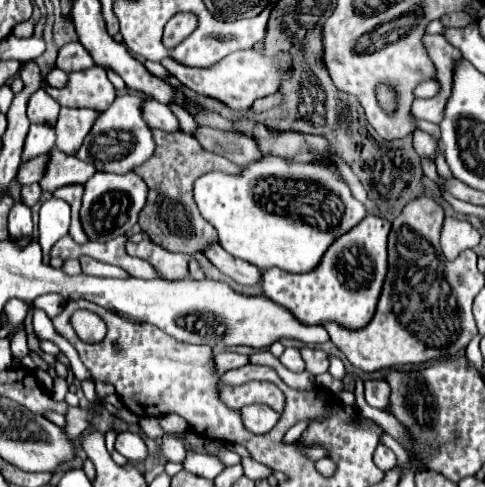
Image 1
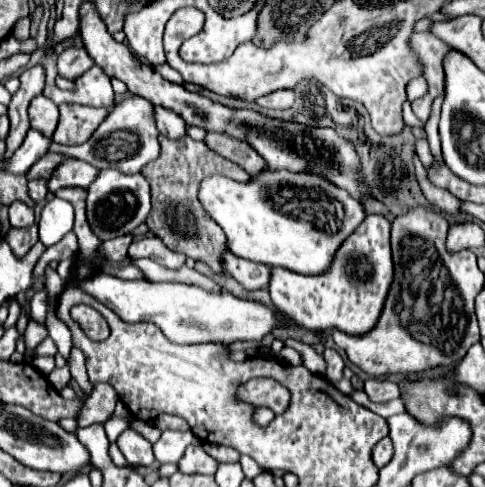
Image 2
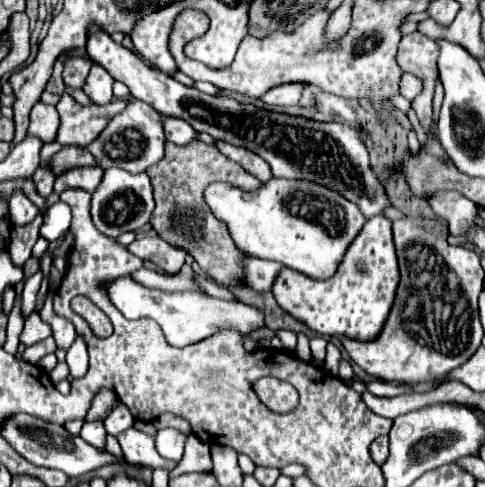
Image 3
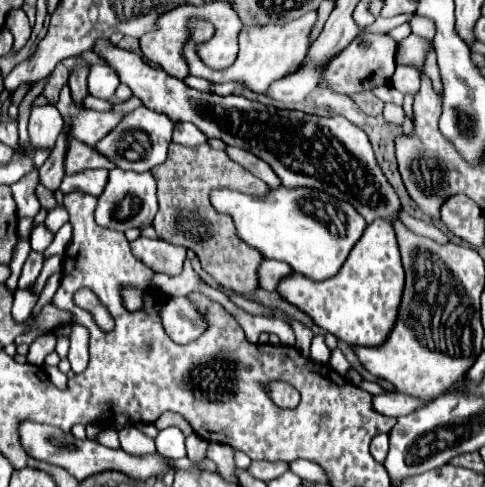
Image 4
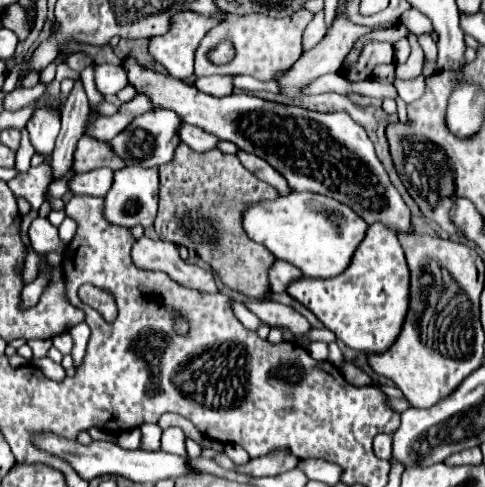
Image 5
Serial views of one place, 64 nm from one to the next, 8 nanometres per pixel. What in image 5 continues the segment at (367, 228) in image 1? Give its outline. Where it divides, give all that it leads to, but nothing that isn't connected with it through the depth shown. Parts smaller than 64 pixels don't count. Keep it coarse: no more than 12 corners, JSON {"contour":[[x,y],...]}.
{"contour":[[368,226],[352,264],[286,292],[346,346],[384,352],[408,310],[396,232]]}

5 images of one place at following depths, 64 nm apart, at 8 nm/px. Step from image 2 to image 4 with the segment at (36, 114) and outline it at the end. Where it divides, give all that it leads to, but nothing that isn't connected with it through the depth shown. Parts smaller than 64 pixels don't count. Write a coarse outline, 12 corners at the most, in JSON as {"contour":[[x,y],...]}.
{"contour":[[52,104],[34,106],[30,142],[52,148],[62,132],[62,116]]}

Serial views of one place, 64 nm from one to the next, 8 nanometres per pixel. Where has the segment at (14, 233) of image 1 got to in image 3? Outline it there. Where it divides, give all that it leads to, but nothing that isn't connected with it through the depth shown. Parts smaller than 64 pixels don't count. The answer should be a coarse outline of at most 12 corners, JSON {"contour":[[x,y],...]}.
{"contour":[[20,190],[10,198],[14,226],[30,224],[38,208]]}

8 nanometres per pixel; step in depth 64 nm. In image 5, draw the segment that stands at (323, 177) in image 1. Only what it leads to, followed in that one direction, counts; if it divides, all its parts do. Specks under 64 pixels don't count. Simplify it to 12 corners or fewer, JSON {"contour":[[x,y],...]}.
{"contour":[[314,192],[246,204],[252,242],[308,278],[344,272],[368,228]]}

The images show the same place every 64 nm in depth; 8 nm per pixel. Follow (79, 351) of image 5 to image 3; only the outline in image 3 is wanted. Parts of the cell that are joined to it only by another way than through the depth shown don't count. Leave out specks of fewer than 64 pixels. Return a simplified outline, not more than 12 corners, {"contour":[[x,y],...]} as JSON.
{"contour":[[76,338],[66,354],[72,378],[88,370],[88,352]]}

